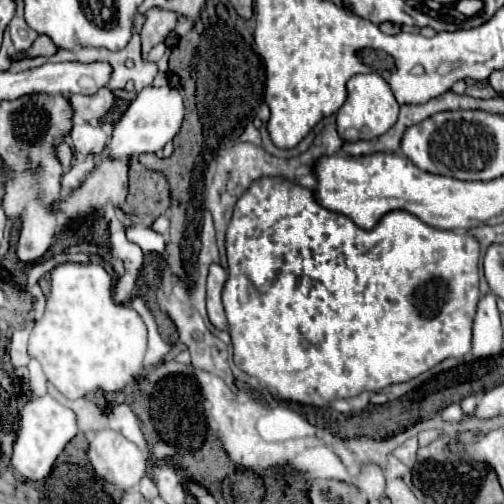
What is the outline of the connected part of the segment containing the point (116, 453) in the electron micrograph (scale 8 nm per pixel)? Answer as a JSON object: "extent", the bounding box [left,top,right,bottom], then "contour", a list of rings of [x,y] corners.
{"extent":[88,430,146,490],"contour":[[[100,430],[88,448],[94,472],[120,490],[136,486],[146,472],[146,454],[116,430]]]}

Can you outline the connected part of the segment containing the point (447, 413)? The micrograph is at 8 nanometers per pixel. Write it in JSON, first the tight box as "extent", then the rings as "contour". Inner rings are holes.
{"extent":[440,404,470,422],"contour":[[[450,404],[448,408],[444,408],[440,412],[440,416],[442,416],[444,422],[462,422],[464,418],[470,418],[470,414],[464,414],[458,404]]]}

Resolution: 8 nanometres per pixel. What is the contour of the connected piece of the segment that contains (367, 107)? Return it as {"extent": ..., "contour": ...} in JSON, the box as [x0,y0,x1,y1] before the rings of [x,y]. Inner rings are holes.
{"extent":[336,74,400,142],"contour":[[[358,74],[348,80],[348,98],[346,98],[344,106],[338,110],[338,118],[336,118],[338,134],[342,140],[348,140],[348,142],[372,140],[376,136],[382,136],[396,124],[398,110],[400,110],[400,106],[382,76]]]}

